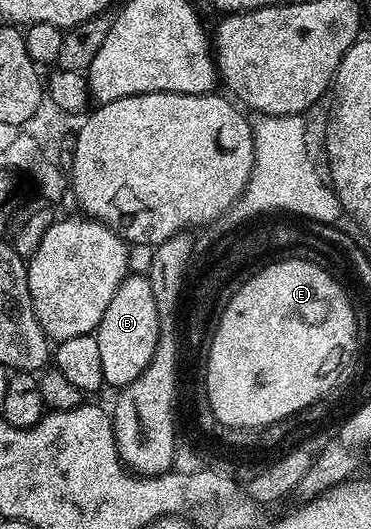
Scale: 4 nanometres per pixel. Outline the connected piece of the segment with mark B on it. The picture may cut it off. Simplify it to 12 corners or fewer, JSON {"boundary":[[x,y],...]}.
{"boundary":[[146,276],[124,277],[94,336],[108,386],[149,367],[159,338]]}

